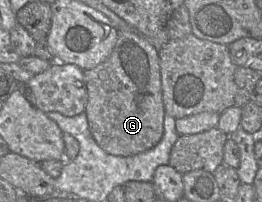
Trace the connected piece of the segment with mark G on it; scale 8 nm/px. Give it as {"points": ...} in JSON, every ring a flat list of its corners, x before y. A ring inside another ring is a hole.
{"points":[[119,31,110,56,94,68,83,70,88,100,85,108,89,129,97,144,115,156,132,156,156,146,164,134,165,107,162,97,158,49,144,36,131,31]]}

